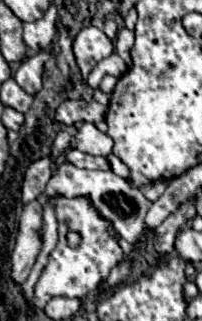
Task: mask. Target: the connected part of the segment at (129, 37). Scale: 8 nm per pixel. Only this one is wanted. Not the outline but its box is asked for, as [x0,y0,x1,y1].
[115,27,133,63]

